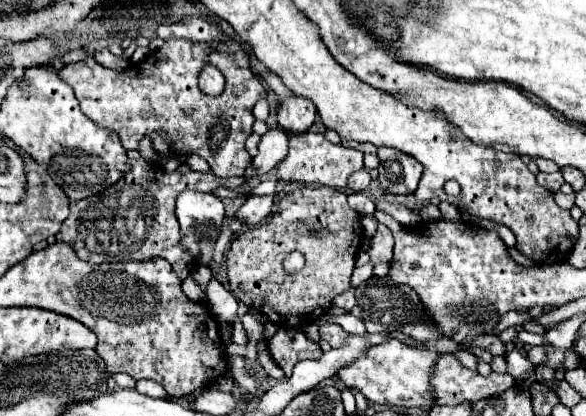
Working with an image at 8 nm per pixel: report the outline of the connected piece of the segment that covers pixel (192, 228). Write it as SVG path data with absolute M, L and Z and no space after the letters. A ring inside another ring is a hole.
M184 191L176 201L182 243L200 265L212 263L214 243L224 221L224 203L212 193Z

